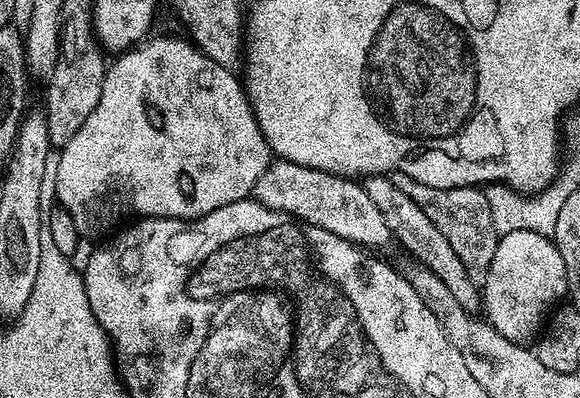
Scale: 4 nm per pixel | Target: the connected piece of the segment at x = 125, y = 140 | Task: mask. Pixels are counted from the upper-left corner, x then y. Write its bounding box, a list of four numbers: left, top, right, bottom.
[55,36,274,237]

